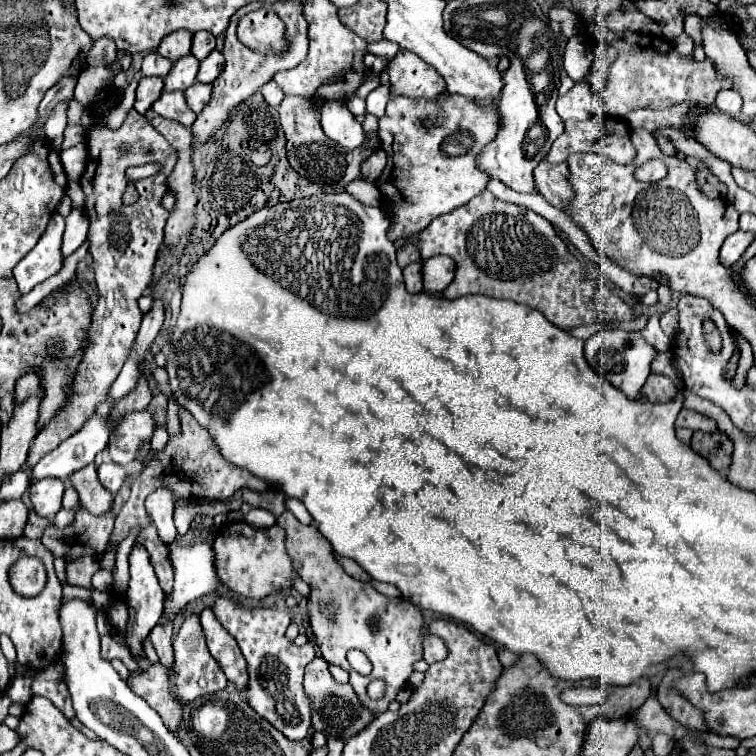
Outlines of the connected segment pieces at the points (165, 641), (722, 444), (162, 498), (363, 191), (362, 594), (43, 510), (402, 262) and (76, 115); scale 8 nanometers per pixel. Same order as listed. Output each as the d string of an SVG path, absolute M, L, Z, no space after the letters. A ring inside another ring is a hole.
M161 618L161 622L149 632L149 638L155 646L155 652L159 656L159 662L165 666L173 664L173 648L171 648L171 640L173 640L173 622L169 622L167 618Z
M717 430L713 434L703 434L703 436L693 436L691 438L691 448L703 456L715 470L723 472L731 464L731 452L733 452L733 442L731 438Z
M165 486L151 492L145 500L147 514L149 514L151 522L155 524L161 540L167 544L171 544L177 536L177 530L173 524L173 504L175 504L175 496Z
M361 177L350 182L346 191L364 205L379 206L380 204L381 195L375 183Z
M285 510L277 524L287 532L287 552L293 560L299 576L311 586L309 594L309 622L317 638L321 656L329 664L337 664L351 676L351 686L359 696L361 704L375 716L383 714L391 702L395 702L397 692L407 684L413 674L413 664L423 660L423 636L425 636L425 616L421 608L407 602L403 596L389 598L379 594L371 584L353 580L343 566L337 562L331 544L319 534L315 524L301 524L289 510ZM349 650L361 650L373 664L373 672L365 678L357 676L345 662ZM371 680L385 680L387 692L383 700L371 700L367 696L367 684Z
M45 478L31 484L29 496L35 512L45 518L53 518L61 510L63 498L63 480L59 478Z
M413 240L413 242L407 242L403 248L399 248L399 250L397 250L397 262L399 262L399 266L405 268L407 264L417 262L417 260L421 258L417 250L419 250L419 246L415 244L415 240Z
M72 99L69 102L69 108L67 111L67 124L75 125L78 124L81 120L81 116L84 113L82 106L76 99Z

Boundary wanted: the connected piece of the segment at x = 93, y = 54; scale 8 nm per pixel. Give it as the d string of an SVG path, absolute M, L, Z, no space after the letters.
M103 36L101 40L95 42L95 46L89 50L87 54L87 66L105 66L107 62L115 60L117 56L117 48L115 48L115 42L107 36Z

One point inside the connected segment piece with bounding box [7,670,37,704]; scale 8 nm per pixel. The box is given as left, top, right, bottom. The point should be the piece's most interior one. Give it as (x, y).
(20, 690)

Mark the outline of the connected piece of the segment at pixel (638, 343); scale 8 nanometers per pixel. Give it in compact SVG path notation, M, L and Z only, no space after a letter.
M601 330L585 342L585 358L587 358L589 366L593 370L597 370L597 374L605 376L615 388L619 388L631 400L635 400L639 396L639 392L651 372L651 360L655 354L657 354L657 350L635 332Z

